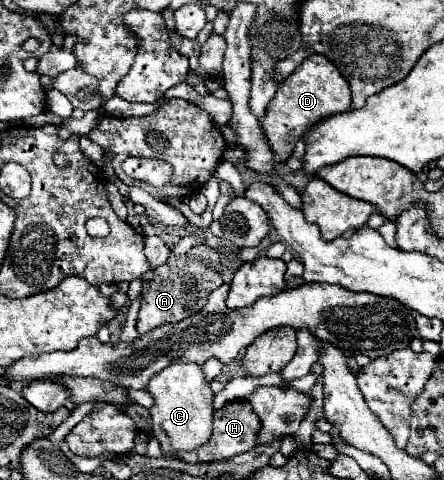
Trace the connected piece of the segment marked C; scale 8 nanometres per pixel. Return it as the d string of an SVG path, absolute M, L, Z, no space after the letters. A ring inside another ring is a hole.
M172 363L152 377L148 391L154 397L154 405L150 409L154 421L152 435L158 439L164 453L194 451L210 439L214 393L210 389L210 383L202 375L202 367L198 367L196 363Z

